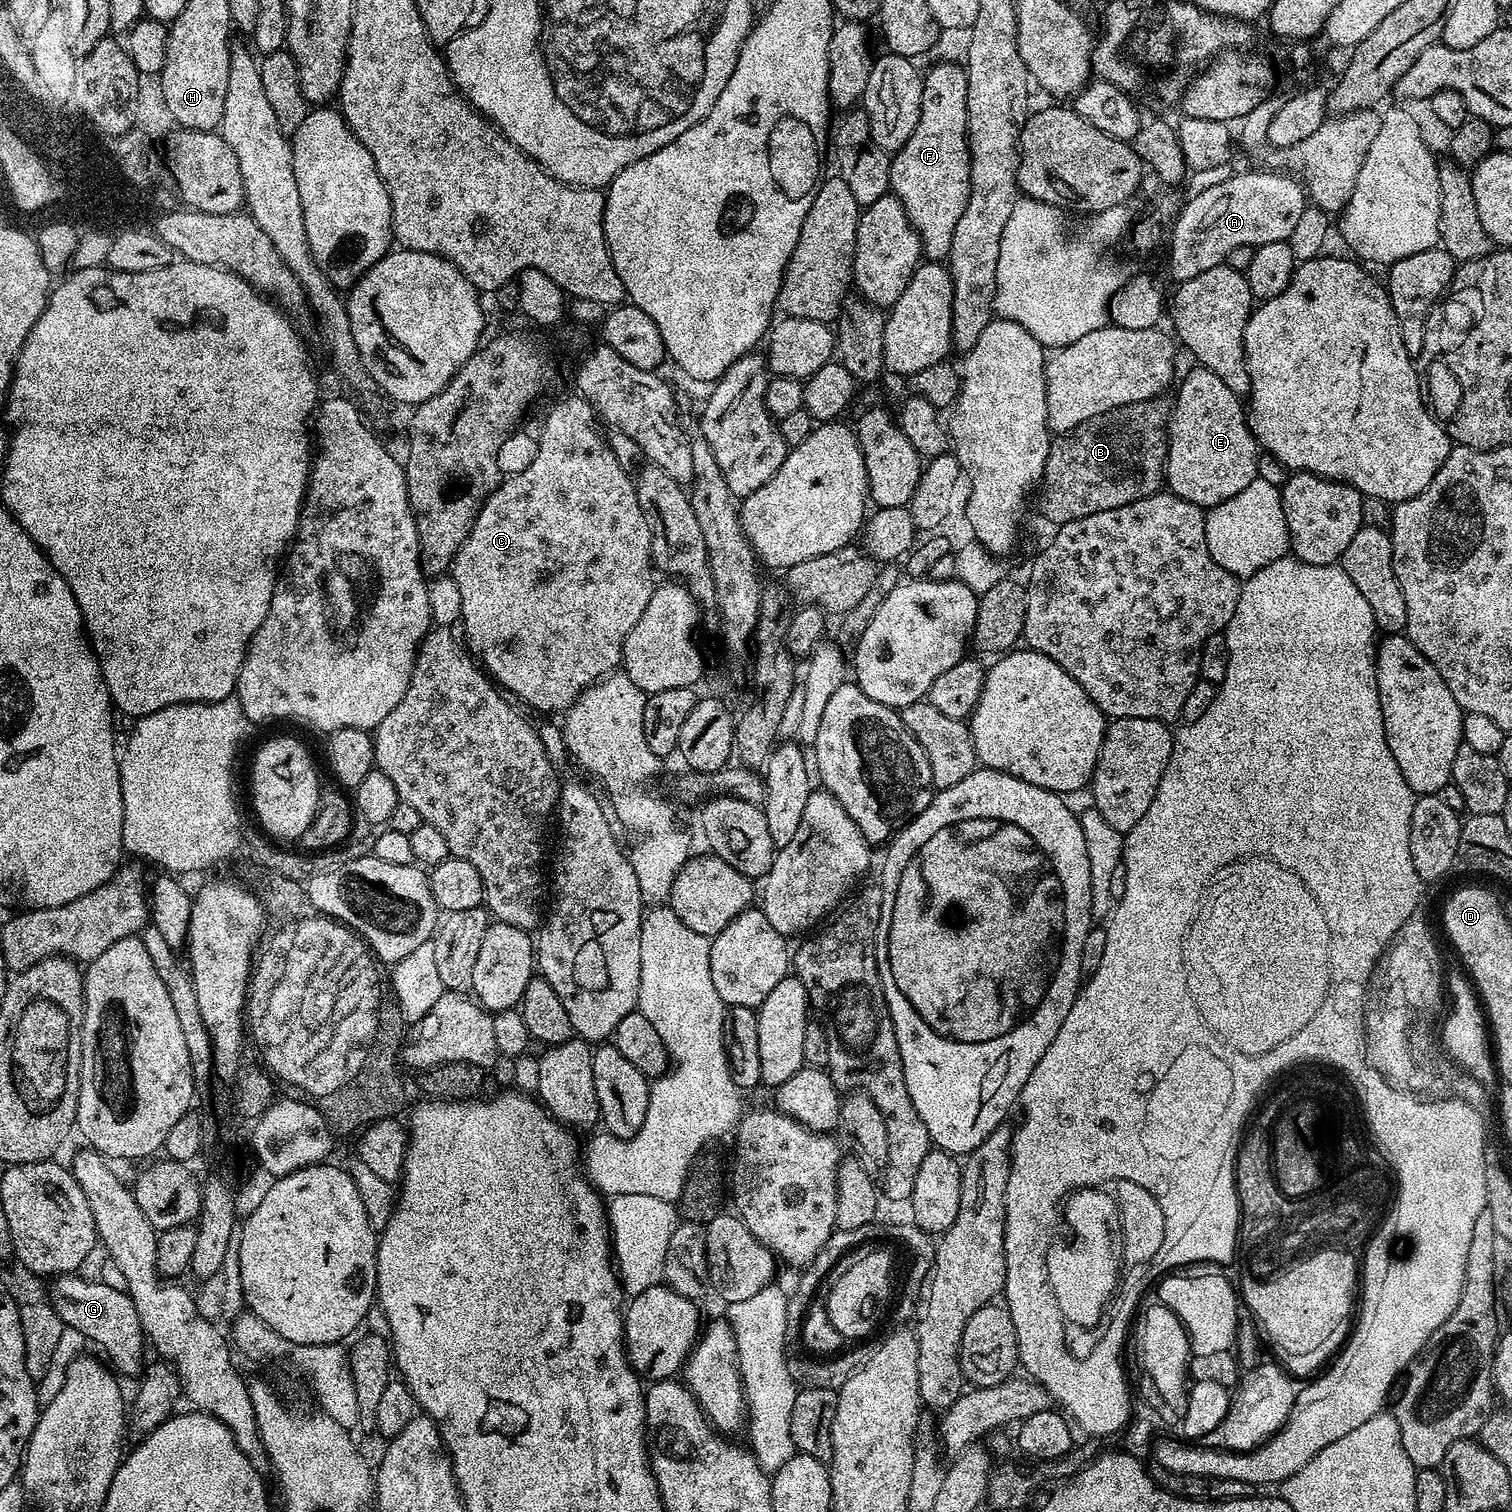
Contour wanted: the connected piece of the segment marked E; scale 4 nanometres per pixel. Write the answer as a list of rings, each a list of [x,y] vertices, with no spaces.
[[[1192,366],[1176,392],[1176,401],[1173,399],[1170,405],[1168,456],[1164,466],[1167,491],[1207,510],[1234,498],[1234,494],[1242,494],[1242,490],[1246,490],[1250,482],[1257,480],[1261,453],[1258,451],[1256,437],[1248,427],[1245,405],[1241,397],[1236,396],[1234,390],[1230,390],[1230,386],[1226,386],[1222,378],[1218,378],[1218,374],[1214,374],[1214,370]]]

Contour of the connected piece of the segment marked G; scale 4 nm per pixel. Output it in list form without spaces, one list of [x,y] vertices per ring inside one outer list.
[[[69,1274],[57,1276],[51,1281],[50,1303],[53,1310],[58,1318],[62,1318],[65,1329],[72,1331],[73,1328],[78,1335],[89,1336],[109,1356],[107,1359],[111,1367],[121,1377],[139,1377],[146,1367],[146,1337],[134,1302],[123,1287],[106,1285],[99,1278],[83,1280],[82,1277],[80,1274]]]

